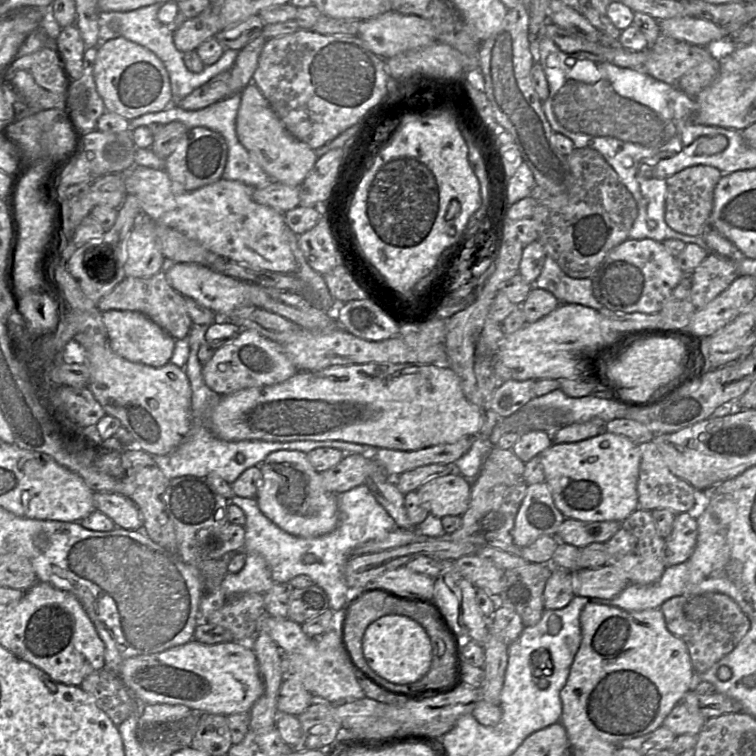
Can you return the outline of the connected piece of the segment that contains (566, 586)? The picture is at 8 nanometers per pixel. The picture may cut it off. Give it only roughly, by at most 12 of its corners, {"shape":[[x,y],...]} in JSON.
{"shape":[[553,567],[543,592],[545,609],[573,596],[572,573]]}

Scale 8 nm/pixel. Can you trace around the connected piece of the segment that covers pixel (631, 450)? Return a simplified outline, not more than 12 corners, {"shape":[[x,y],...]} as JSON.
{"shape":[[603,430],[539,454],[565,518],[638,508],[640,450]]}

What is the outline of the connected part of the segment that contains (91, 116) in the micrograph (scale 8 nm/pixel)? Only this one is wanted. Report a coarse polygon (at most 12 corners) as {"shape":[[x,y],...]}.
{"shape":[[86,47],[82,75],[69,91],[84,134],[107,111],[94,80],[97,47]]}

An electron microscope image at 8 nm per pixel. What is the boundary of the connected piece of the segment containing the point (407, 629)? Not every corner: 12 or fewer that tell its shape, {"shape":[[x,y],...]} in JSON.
{"shape":[[405,615],[368,625],[369,667],[398,684],[430,669],[425,629]]}

